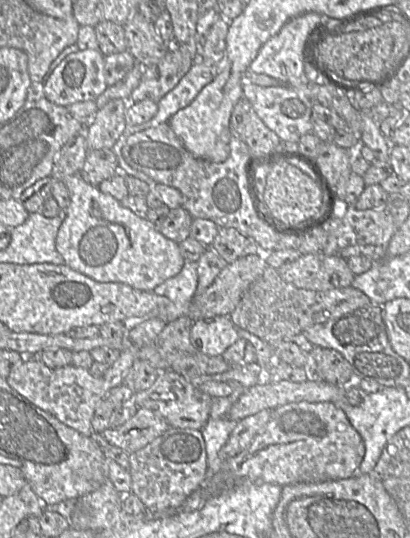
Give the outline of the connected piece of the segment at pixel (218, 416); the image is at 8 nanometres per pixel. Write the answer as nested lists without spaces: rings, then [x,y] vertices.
[[[228,381],[233,392],[229,397],[213,398],[210,419],[202,430],[205,440],[208,464],[208,477],[213,476],[213,465],[217,464],[219,451],[227,443],[229,436],[236,426],[236,421],[227,417],[231,406],[246,389],[236,381]]]

